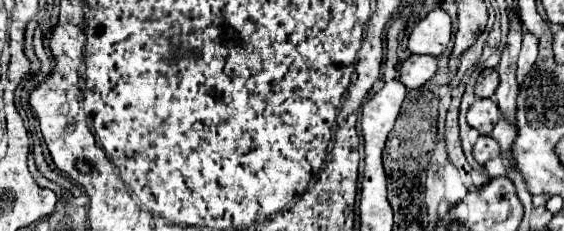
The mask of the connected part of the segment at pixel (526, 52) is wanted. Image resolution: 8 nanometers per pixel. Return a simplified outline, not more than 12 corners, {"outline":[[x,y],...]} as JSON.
{"outline":[[533,34],[523,36],[517,60],[517,82],[521,84],[537,58],[539,42]]}

